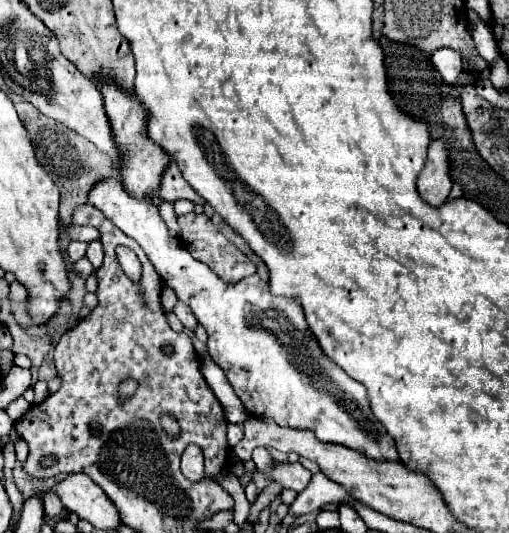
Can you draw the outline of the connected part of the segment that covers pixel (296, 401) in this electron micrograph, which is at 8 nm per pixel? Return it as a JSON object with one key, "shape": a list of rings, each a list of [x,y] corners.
{"shape":[[[107,178],[99,182],[91,192],[89,192],[89,204],[99,208],[115,226],[121,228],[123,234],[133,238],[143,252],[149,256],[151,264],[159,272],[159,276],[167,282],[169,288],[175,290],[177,298],[183,300],[185,304],[191,306],[195,318],[199,324],[207,330],[209,340],[207,340],[207,350],[213,358],[213,362],[225,372],[227,382],[231,384],[233,392],[241,398],[247,414],[251,416],[265,416],[275,420],[279,426],[289,426],[297,430],[311,430],[321,442],[331,442],[331,444],[341,444],[347,448],[353,448],[367,458],[373,460],[399,460],[395,442],[383,428],[383,424],[373,416],[369,408],[369,396],[367,388],[359,384],[357,380],[349,378],[335,362],[331,362],[323,350],[319,348],[313,332],[309,330],[303,314],[303,306],[297,298],[279,298],[269,292],[269,284],[263,282],[257,274],[247,276],[235,284],[227,284],[217,274],[209,270],[203,262],[197,262],[189,250],[183,248],[181,242],[173,240],[169,236],[169,230],[159,216],[157,206],[149,200],[135,200],[131,198],[125,188],[121,186],[119,180]]]}

